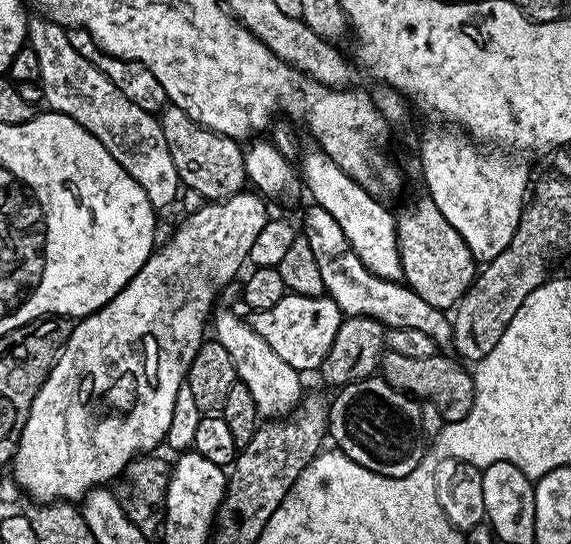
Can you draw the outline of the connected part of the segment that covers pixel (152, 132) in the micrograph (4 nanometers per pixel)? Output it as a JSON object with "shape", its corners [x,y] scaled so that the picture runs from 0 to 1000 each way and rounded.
{"shape":[[[51,33],[46,79],[67,105],[75,188],[89,202],[137,222],[144,237],[172,252],[172,259],[186,267],[193,289],[200,289],[200,296],[207,296],[207,303],[214,303],[214,311],[249,340],[268,381],[285,384],[298,379],[308,357],[310,366],[317,357],[319,338],[278,217],[264,202],[242,200],[228,178],[200,164],[200,149],[187,145],[165,118],[144,105],[144,97],[137,97],[137,90],[130,90],[130,83],[123,83],[114,51],[93,35],[68,33]]]}

